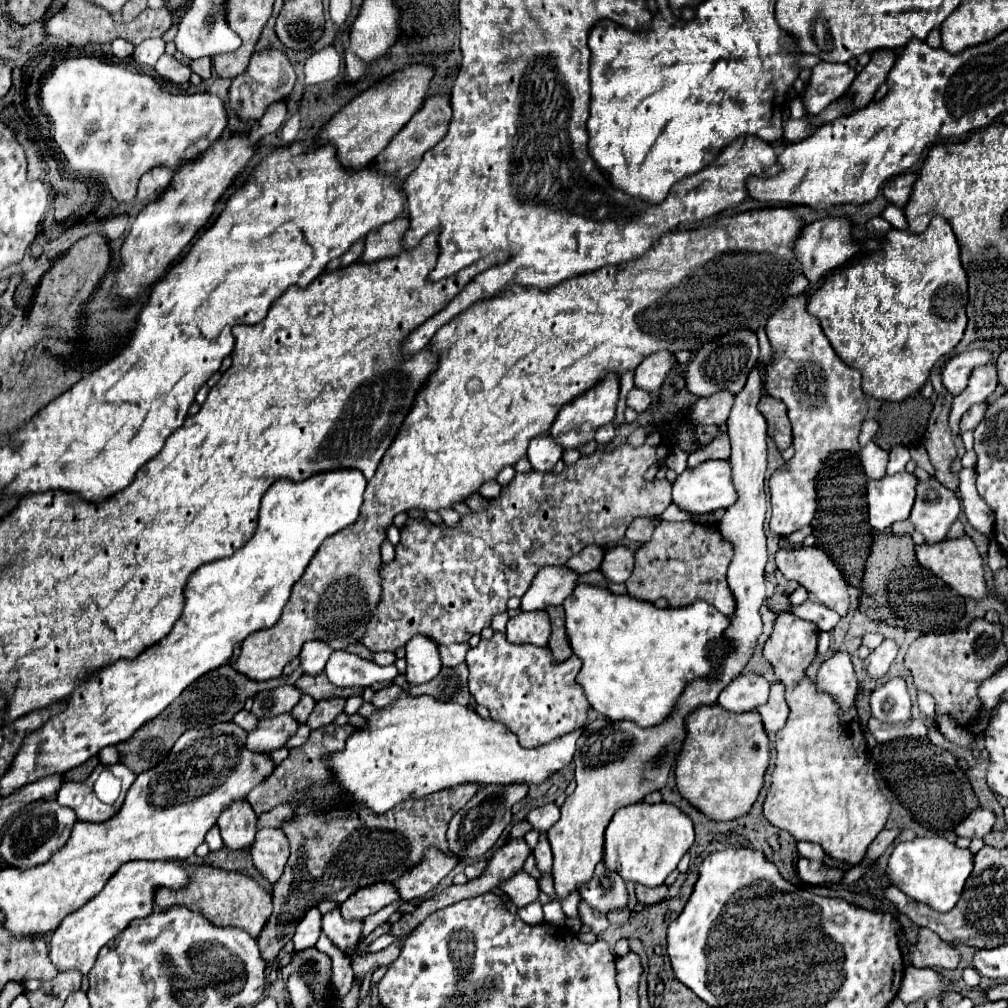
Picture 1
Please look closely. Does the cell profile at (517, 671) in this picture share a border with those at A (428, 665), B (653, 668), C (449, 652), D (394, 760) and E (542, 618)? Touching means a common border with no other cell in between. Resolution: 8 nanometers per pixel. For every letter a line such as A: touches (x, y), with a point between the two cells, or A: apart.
A: apart
B: touches (579, 683)
C: touches (466, 654)
D: touches (519, 742)
E: touches (522, 643)

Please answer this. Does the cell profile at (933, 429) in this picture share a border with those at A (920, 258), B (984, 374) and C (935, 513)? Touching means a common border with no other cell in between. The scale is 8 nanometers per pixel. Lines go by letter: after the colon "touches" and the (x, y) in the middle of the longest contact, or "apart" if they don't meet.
A: touches (930, 371)
B: touches (947, 420)
C: touches (943, 484)

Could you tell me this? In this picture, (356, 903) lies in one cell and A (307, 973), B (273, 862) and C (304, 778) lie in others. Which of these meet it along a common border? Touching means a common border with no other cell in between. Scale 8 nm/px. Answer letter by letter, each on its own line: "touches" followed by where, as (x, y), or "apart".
A: apart
B: apart
C: touches (364, 887)

